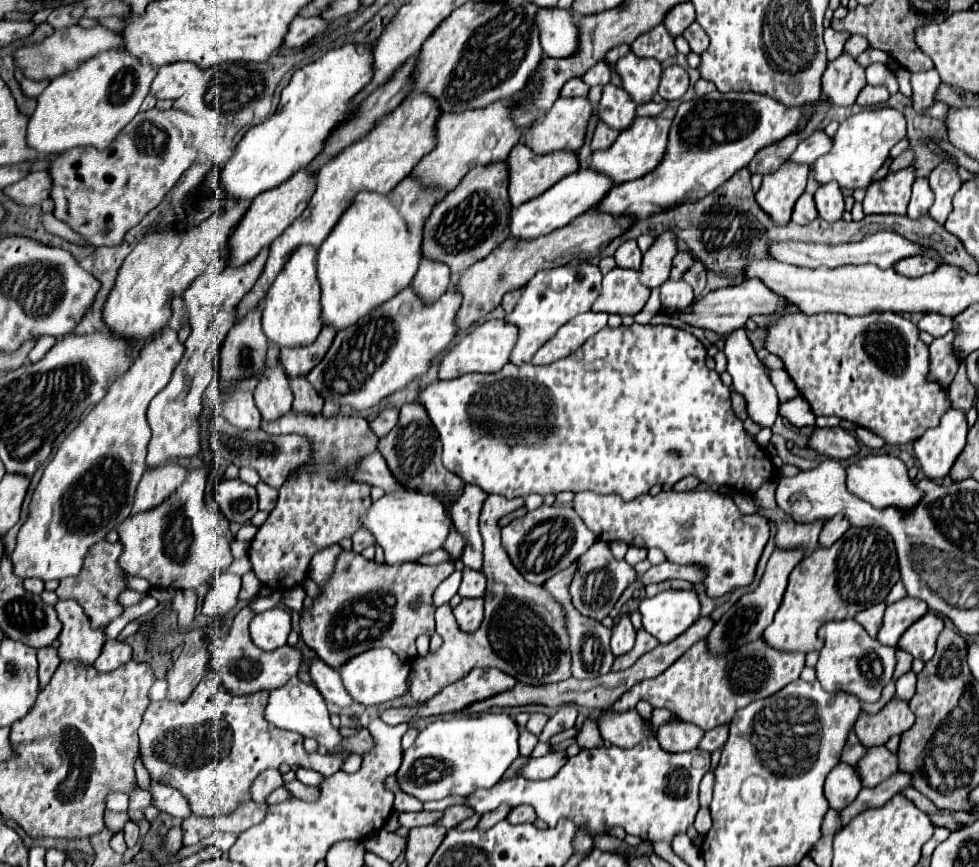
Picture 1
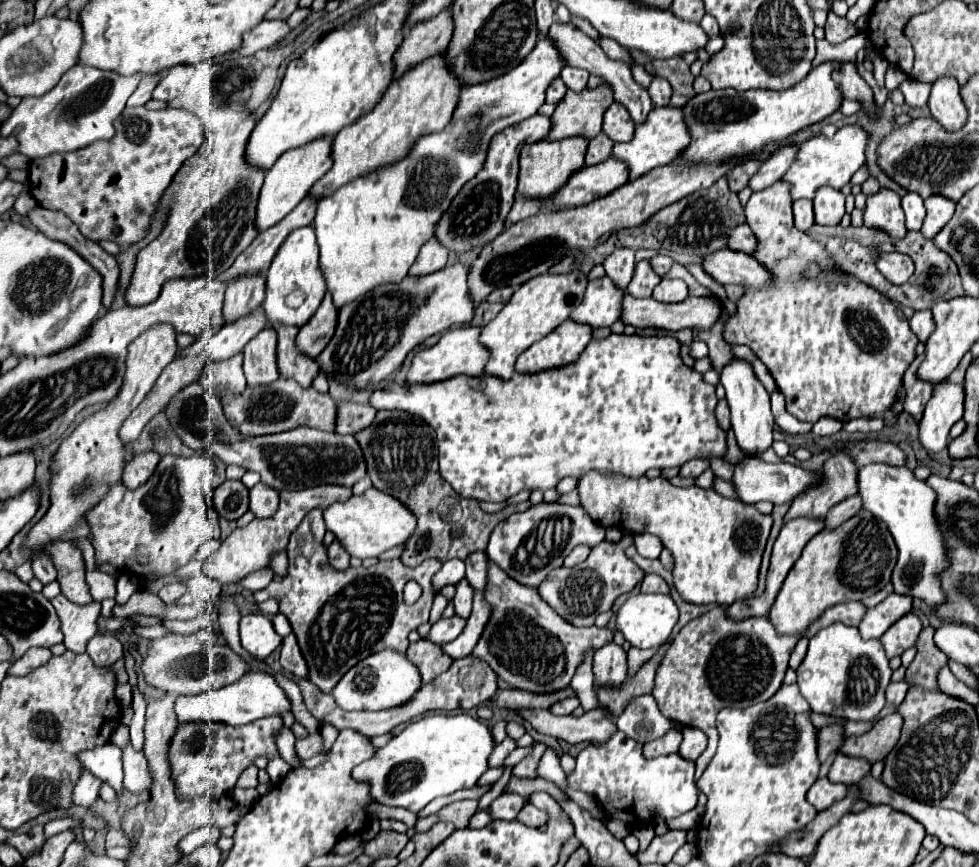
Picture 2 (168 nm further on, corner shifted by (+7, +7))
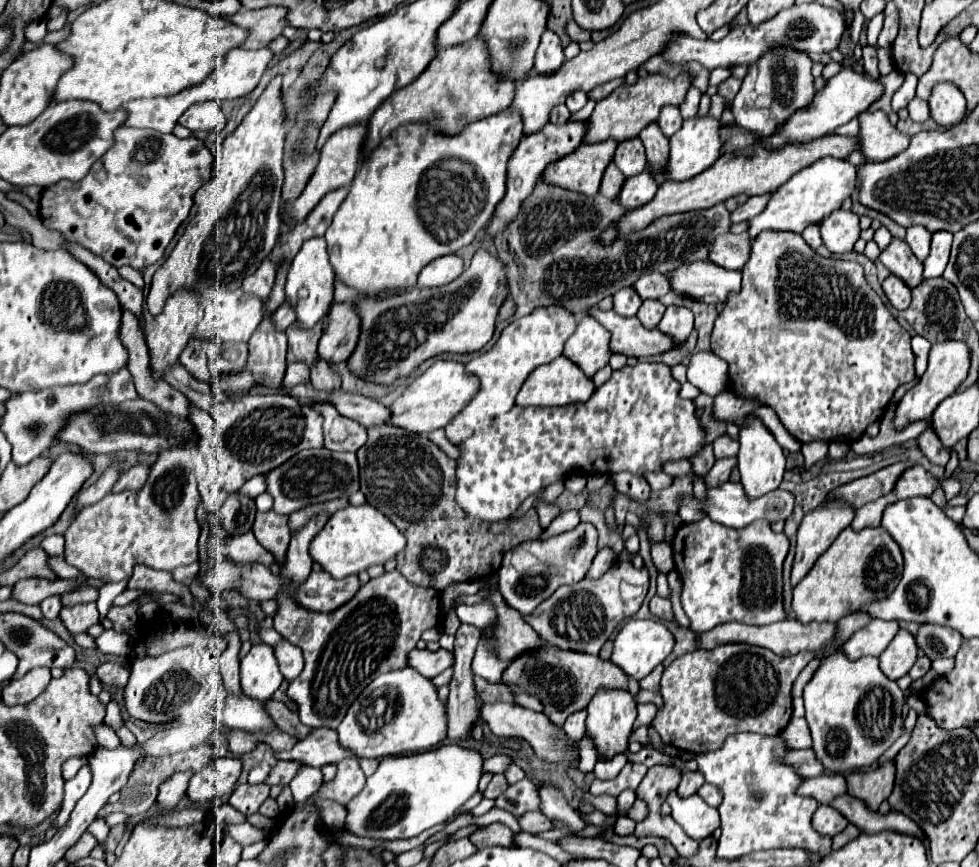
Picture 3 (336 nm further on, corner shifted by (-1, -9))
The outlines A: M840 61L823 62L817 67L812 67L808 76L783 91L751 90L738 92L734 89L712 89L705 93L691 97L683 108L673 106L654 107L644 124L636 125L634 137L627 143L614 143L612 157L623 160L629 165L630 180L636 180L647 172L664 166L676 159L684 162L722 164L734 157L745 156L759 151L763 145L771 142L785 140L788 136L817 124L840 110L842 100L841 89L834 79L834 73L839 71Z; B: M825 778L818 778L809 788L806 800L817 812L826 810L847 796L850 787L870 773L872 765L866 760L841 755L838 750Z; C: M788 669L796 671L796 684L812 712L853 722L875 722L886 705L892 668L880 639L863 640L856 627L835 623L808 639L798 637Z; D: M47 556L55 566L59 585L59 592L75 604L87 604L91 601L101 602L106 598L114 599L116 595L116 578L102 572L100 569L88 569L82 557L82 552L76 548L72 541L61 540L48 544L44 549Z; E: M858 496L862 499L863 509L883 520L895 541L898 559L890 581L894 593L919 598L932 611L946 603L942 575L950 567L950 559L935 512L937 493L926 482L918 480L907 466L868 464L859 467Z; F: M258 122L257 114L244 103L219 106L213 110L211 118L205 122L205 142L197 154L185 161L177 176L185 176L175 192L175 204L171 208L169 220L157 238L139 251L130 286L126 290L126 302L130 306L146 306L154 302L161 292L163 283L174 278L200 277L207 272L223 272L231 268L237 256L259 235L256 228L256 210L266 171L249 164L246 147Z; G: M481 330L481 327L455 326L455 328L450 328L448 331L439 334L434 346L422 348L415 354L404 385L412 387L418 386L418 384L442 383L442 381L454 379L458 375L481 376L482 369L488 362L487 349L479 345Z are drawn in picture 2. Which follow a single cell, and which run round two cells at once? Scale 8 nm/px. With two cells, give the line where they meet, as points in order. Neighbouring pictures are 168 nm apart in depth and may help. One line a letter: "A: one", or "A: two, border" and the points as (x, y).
A: two, border (682, 108), (685, 114), (686, 125), (689, 128), (690, 141), (678, 158)
B: two, border (825, 777), (832, 782), (844, 783), (850, 786)
C: two, border (809, 639), (804, 657), (796, 670)
D: two, border (85, 566), (85, 582), (93, 600)
E: one
F: one
G: one

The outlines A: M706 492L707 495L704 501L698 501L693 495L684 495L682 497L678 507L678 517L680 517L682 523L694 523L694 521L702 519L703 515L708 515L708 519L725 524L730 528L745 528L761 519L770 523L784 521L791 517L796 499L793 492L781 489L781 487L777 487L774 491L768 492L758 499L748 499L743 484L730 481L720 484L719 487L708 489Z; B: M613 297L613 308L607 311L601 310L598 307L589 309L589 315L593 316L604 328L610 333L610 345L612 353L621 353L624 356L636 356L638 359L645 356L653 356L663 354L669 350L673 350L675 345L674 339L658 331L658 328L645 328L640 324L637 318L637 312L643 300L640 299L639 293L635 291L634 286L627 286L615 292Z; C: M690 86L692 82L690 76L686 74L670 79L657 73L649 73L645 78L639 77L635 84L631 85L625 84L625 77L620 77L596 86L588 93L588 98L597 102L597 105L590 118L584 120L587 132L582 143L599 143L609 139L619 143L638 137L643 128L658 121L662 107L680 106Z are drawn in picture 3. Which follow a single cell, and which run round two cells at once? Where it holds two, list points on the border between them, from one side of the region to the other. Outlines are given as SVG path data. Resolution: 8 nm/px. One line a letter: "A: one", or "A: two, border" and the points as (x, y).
A: one
B: two, border (612, 310), (621, 315), (635, 315)
C: two, border (624, 83), (616, 87), (605, 97), (596, 101)

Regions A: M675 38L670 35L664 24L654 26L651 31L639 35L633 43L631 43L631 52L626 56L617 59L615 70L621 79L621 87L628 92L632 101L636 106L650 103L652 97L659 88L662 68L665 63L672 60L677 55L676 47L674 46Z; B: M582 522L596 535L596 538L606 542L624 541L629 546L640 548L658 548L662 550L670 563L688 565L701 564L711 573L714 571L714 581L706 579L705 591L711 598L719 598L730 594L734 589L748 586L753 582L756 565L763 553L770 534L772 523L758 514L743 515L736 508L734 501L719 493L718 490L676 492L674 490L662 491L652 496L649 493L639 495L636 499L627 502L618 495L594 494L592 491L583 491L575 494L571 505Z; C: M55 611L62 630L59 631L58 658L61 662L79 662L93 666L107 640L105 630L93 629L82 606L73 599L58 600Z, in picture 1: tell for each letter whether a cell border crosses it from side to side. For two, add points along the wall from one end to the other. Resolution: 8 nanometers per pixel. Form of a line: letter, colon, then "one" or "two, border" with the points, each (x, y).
A: two, border (630, 52), (637, 56), (655, 58), (663, 65)
B: one
C: one

